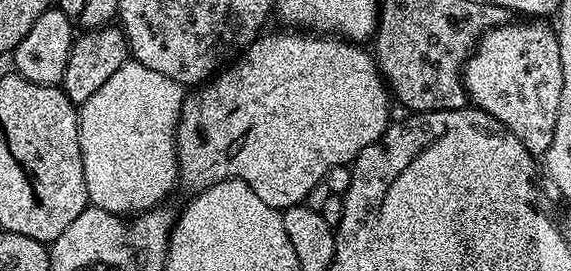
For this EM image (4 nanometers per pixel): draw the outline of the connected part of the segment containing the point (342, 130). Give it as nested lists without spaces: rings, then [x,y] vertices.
[[[309,31],[269,32],[262,32],[257,40],[251,42],[232,64],[222,68],[216,76],[204,82],[200,87],[194,88],[184,98],[182,109],[178,115],[176,132],[177,163],[180,184],[185,184],[189,189],[200,191],[215,183],[232,180],[242,181],[247,183],[247,187],[251,187],[251,191],[255,191],[255,195],[259,195],[259,199],[263,199],[263,203],[267,203],[267,207],[284,211],[287,208],[308,202],[313,188],[332,169],[337,169],[340,165],[348,166],[359,155],[359,151],[363,151],[363,147],[371,147],[371,143],[375,143],[385,134],[385,129],[391,124],[391,94],[381,72],[377,70],[377,63],[373,54],[368,48],[348,39],[342,39],[337,35],[314,35]]]

